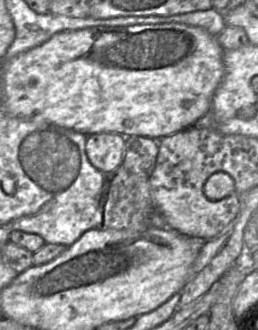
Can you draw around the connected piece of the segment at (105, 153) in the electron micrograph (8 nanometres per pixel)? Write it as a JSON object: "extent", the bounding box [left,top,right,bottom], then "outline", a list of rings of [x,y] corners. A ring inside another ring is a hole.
{"extent":[86,133,126,174],"outline":[[[99,133],[87,137],[86,154],[91,164],[104,174],[122,165],[126,138],[116,133]]]}

